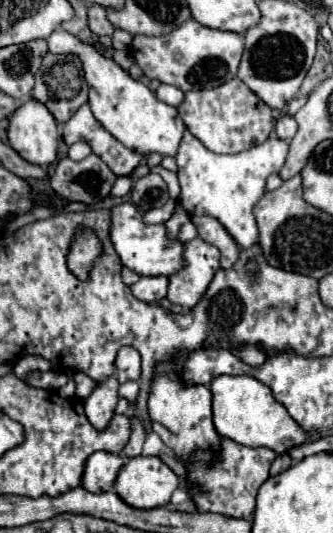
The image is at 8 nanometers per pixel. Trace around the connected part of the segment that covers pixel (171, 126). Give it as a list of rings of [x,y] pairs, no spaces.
[[[57,29],[47,37],[47,43],[49,43],[51,53],[65,53],[65,55],[77,53],[81,57],[83,75],[85,75],[85,81],[89,85],[91,111],[93,111],[95,119],[115,139],[119,139],[125,147],[129,147],[141,155],[149,155],[149,153],[159,153],[163,157],[177,155],[181,137],[185,133],[185,125],[183,125],[183,119],[179,117],[175,107],[155,99],[155,93],[149,91],[147,85],[131,79],[127,75],[127,71],[123,71],[113,59],[103,57],[97,51],[97,47],[79,41],[75,35],[71,35],[63,29]]]

